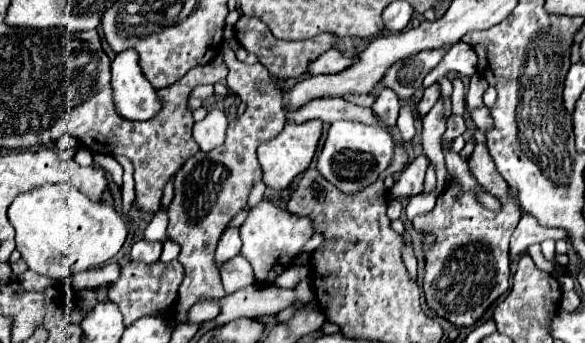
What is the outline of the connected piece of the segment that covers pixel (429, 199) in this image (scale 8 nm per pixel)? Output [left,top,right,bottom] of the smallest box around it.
[404,190,436,222]

